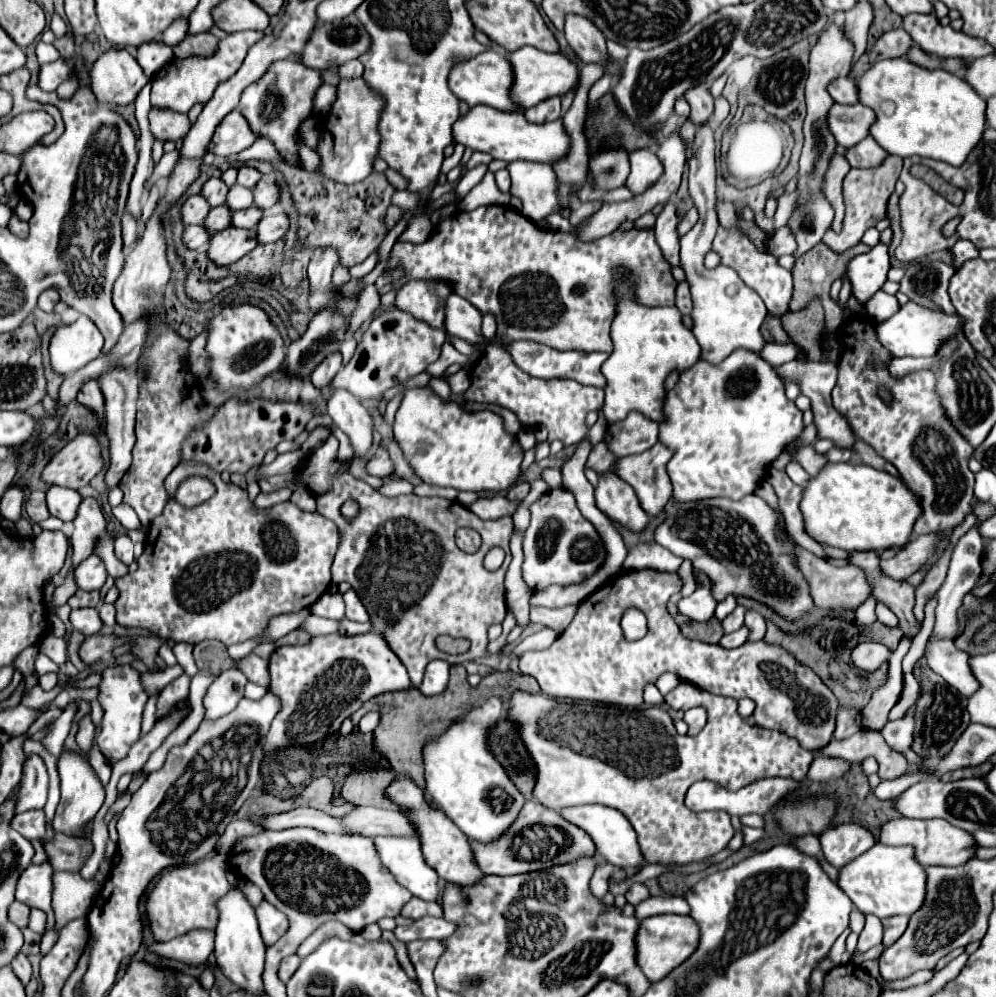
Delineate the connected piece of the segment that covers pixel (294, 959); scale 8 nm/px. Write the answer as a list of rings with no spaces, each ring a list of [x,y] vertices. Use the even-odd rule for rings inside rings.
[[[289,955],[289,957],[285,957],[285,961],[281,961],[281,967],[279,967],[279,977],[281,977],[281,981],[289,981],[291,979],[291,975],[297,971],[297,967],[301,965],[301,961],[303,961],[303,957],[299,957],[299,955]]]

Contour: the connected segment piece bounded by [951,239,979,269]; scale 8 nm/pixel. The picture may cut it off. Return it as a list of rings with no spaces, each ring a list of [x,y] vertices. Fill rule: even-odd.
[[[959,239],[953,247],[951,247],[951,253],[953,253],[953,257],[955,257],[955,261],[953,261],[953,267],[957,269],[961,263],[965,263],[967,259],[973,259],[973,257],[977,257],[979,255],[979,249],[971,243],[971,241],[965,241],[965,239]]]

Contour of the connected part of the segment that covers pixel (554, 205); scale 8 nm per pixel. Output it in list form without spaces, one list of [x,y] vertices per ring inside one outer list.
[[[525,161],[509,163],[511,195],[523,201],[523,213],[531,221],[541,221],[549,213],[561,213],[569,219],[570,211],[559,205],[557,175],[551,165],[529,165]]]

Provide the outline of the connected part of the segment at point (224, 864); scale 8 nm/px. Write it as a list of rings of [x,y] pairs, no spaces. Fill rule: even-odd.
[[[219,853],[217,857],[199,861],[197,865],[173,867],[167,869],[167,873],[161,873],[145,895],[147,899],[145,913],[155,939],[169,941],[191,929],[215,929],[217,925],[215,901],[217,897],[223,897],[229,889],[227,869],[229,869],[227,855]]]

